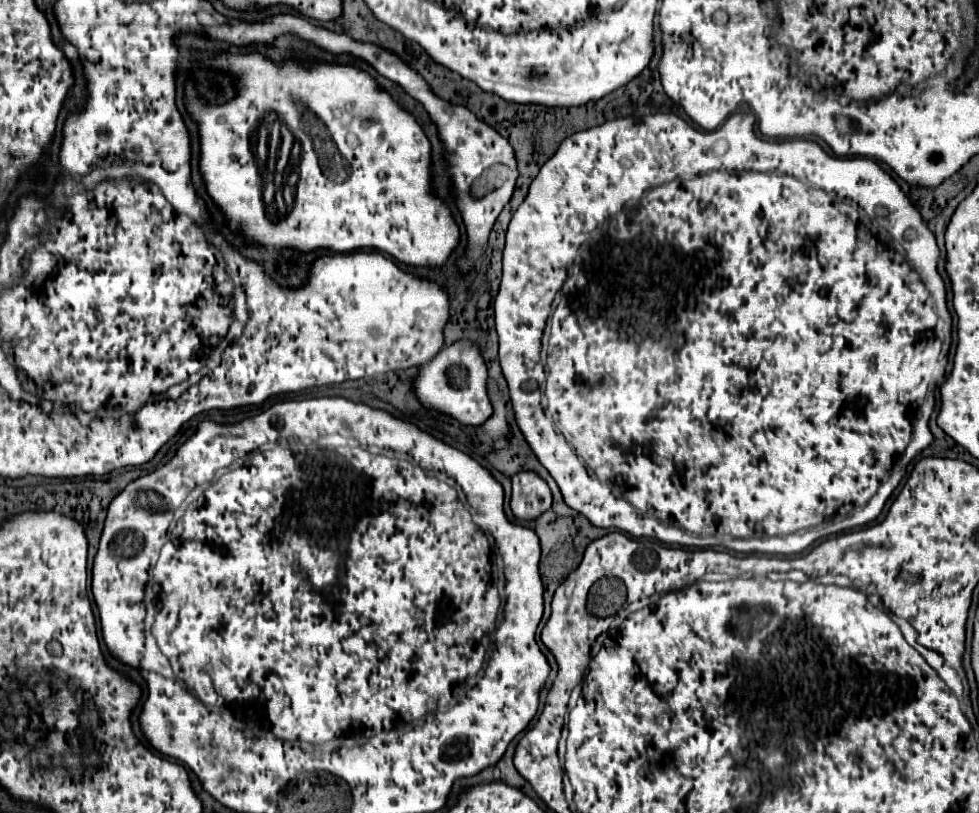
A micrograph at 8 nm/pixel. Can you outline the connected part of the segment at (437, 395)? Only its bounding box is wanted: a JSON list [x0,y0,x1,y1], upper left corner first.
[415,340,491,426]

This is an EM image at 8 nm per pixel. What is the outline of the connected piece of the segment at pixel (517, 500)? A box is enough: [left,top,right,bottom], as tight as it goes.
[511,470,551,520]

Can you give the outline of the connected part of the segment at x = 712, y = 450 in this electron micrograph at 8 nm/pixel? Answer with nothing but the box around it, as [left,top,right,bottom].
[495,112,948,554]

